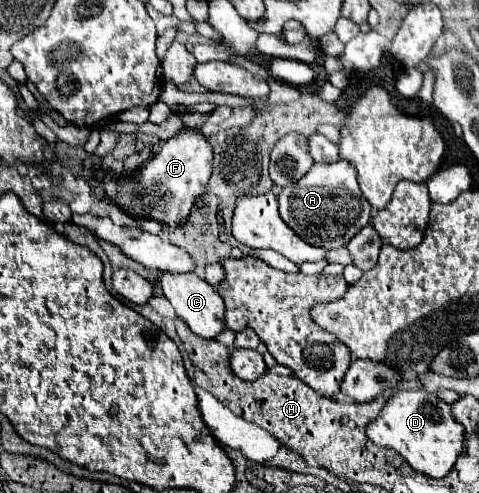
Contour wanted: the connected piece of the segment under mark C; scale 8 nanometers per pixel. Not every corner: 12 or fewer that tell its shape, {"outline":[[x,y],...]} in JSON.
{"outline":[[160,272],[162,294],[202,338],[224,330],[224,302],[196,272]]}

